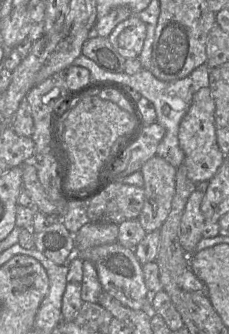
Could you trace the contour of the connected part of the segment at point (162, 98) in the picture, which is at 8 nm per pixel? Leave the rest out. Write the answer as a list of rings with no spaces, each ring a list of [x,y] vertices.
[[[83,54],[74,60],[73,65],[88,69],[93,80],[115,80],[121,82],[148,99],[155,107],[156,122],[165,129],[165,136],[157,147],[156,155],[165,159],[176,169],[183,164],[184,153],[179,146],[178,140],[179,125],[191,106],[193,95],[201,88],[209,87],[210,69],[206,63],[194,69],[187,77],[171,82],[159,80],[149,70],[145,69],[134,75],[128,75],[125,72],[111,73]]]

